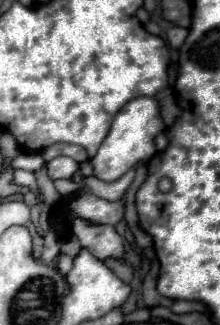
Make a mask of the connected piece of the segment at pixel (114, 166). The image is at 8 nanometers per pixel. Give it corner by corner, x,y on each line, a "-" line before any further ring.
136,97
120,109
120,113
114,117
114,123
102,141
98,153
90,159
90,165
94,169
94,177
102,181
116,181
120,179
130,167
134,167
138,161
148,161
156,149
154,149
154,137
164,129
164,123
158,115
158,101
156,97

